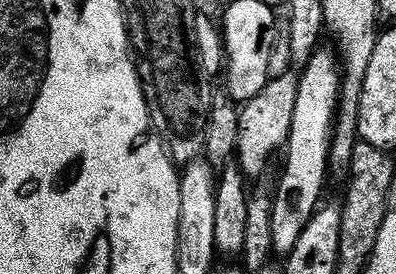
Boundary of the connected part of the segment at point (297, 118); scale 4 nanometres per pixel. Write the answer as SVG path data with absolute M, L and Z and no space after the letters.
M316 49L311 52L311 58L306 63L302 64L301 70L298 72L299 84L297 85L297 97L293 101L293 121L291 122L291 128L287 134L287 141L285 144L285 152L287 156L283 159L283 172L279 175L279 184L275 187L275 195L271 199L271 220L270 228L272 230L272 247L271 250L279 257L286 257L293 249L293 245L297 245L297 237L301 237L301 229L305 229L305 225L311 220L311 214L320 206L321 200L319 200L319 194L323 191L323 178L329 175L329 152L331 149L331 132L333 130L333 124L337 114L337 108L339 106L339 85L341 82L341 67L337 62L336 56L332 54L330 50L322 51L322 49Z

